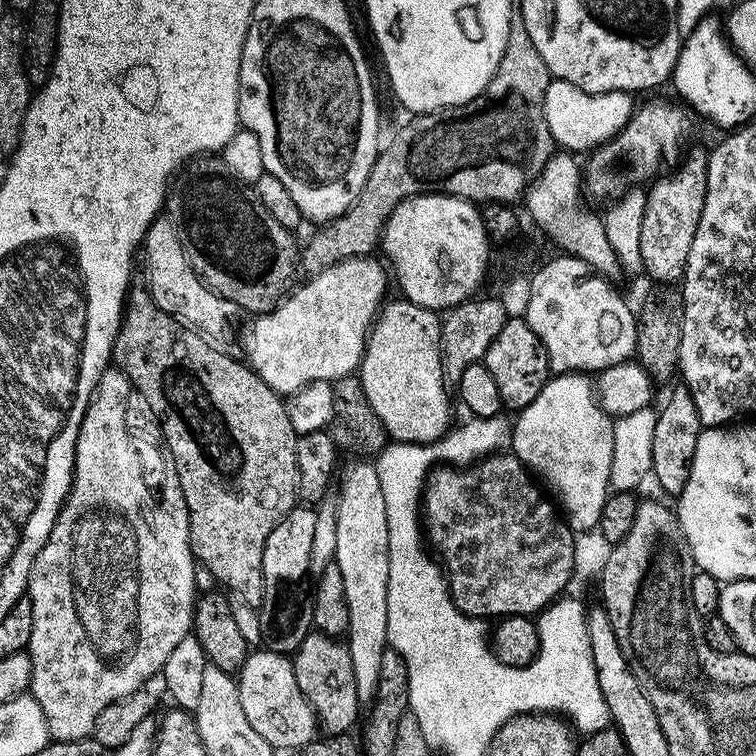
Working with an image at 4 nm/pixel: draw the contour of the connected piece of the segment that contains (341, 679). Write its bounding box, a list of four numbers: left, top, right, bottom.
[291,630,362,736]

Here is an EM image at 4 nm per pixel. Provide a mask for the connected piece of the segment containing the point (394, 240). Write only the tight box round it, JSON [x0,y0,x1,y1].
[379,194,468,309]

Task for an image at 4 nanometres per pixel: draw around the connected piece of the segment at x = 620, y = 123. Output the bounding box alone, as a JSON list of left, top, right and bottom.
[544,78,634,154]

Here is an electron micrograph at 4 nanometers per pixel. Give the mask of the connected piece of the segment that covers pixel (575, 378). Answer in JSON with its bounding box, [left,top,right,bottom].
[512,373,615,534]

